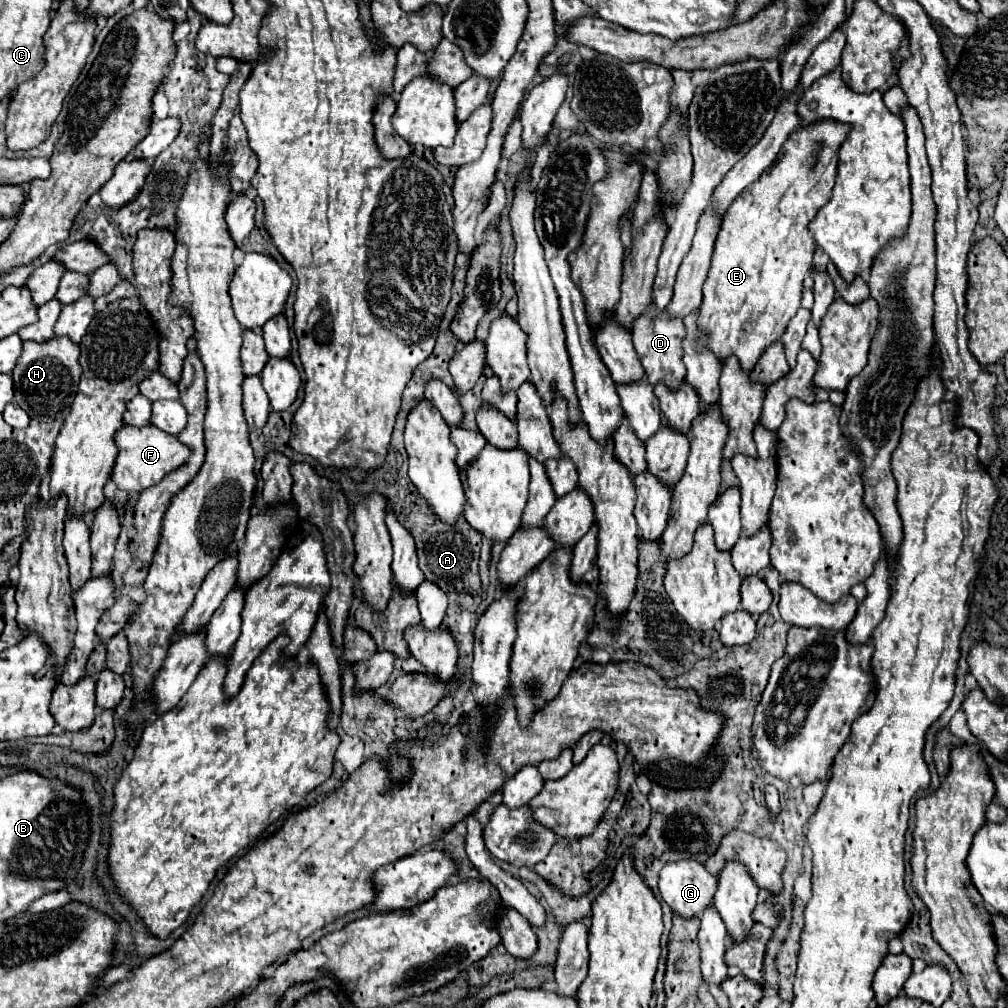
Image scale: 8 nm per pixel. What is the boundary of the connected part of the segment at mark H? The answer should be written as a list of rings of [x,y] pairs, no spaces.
[[[66,336],[50,338],[44,344],[22,344],[22,354],[16,360],[14,368],[14,404],[18,404],[32,420],[52,422],[60,420],[70,412],[72,400],[76,396],[80,380],[80,348],[72,344]]]

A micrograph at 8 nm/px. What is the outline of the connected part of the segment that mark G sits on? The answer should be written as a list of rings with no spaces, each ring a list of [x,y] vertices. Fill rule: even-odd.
[[[680,860],[660,870],[658,890],[674,914],[684,920],[700,916],[710,904],[718,880],[700,862]]]

